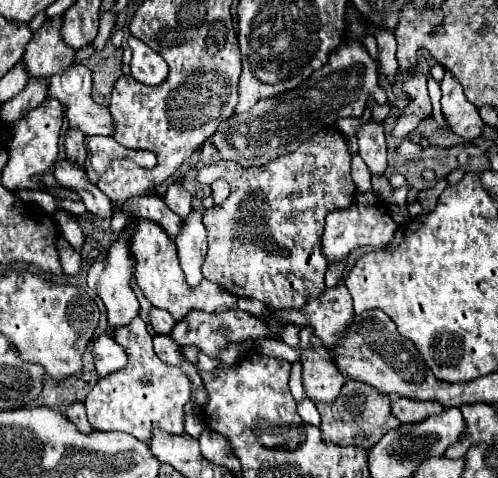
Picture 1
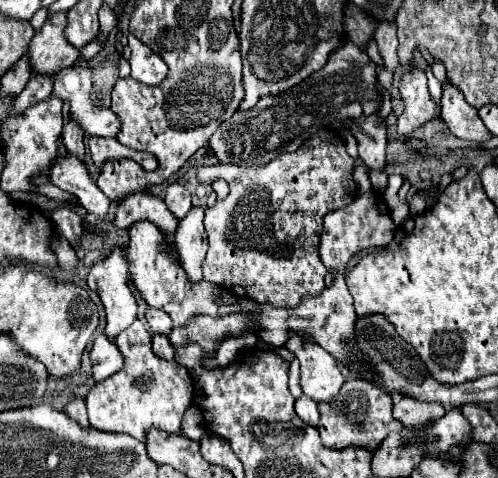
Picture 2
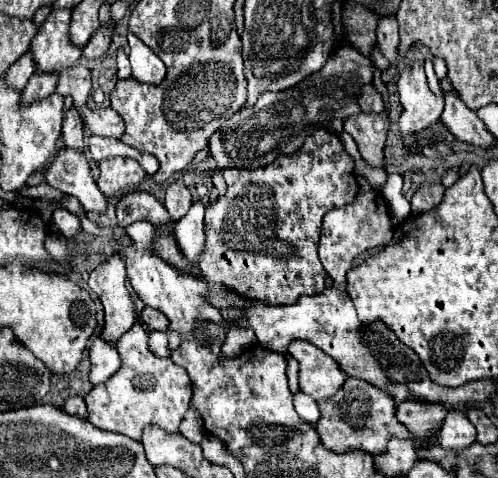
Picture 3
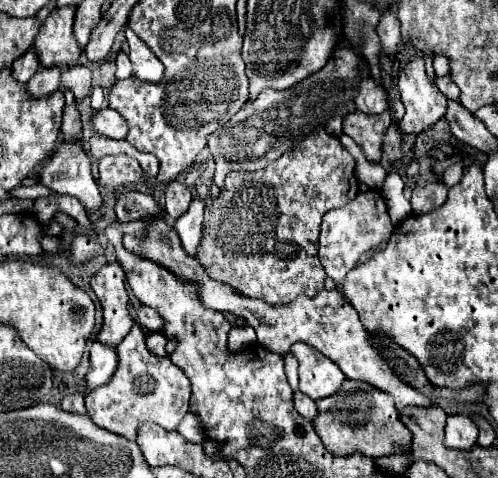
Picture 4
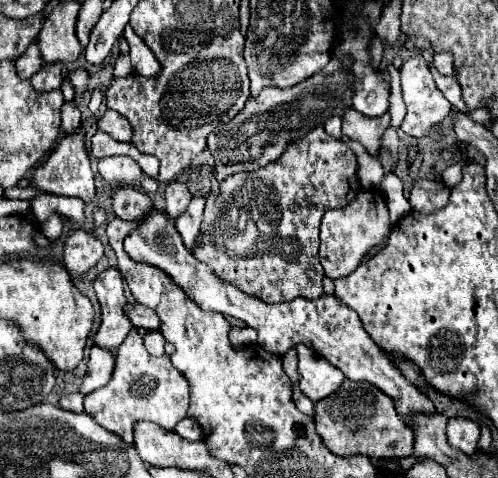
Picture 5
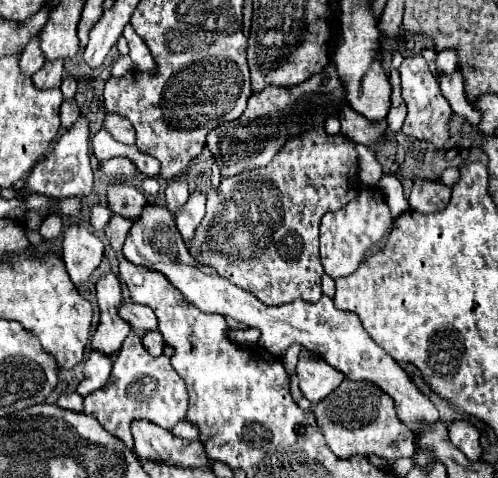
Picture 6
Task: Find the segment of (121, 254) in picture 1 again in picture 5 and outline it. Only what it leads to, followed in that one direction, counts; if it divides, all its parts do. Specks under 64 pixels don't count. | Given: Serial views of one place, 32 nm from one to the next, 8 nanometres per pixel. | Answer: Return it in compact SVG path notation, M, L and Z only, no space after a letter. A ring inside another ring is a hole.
M104 270L94 282L94 290L102 308L102 324L94 334L94 344L100 348L114 350L124 342L124 338L132 330L132 322L128 322L122 312L126 306L126 298L120 270Z

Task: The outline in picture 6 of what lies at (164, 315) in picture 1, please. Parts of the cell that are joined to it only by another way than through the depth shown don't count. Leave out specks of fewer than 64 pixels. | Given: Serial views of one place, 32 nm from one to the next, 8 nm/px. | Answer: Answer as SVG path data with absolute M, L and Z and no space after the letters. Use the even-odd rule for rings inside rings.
M122 300L118 306L118 314L122 320L126 320L134 330L156 330L158 320L154 312L148 306L140 306L136 302L126 302Z

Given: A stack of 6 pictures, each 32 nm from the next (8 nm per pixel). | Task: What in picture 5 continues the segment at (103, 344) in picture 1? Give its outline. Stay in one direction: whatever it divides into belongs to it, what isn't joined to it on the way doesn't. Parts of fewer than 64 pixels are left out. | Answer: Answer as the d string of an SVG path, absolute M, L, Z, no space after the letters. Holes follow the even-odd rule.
M92 346L90 358L88 358L88 370L86 370L86 376L84 376L78 392L86 396L86 394L98 390L100 386L108 384L112 370L114 370L114 354L104 350L104 348Z

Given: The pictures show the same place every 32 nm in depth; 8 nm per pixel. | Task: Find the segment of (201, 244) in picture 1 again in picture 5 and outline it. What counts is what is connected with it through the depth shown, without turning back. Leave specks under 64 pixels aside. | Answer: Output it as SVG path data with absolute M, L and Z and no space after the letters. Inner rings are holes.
M194 194L190 204L186 206L186 210L176 218L176 228L178 228L178 232L180 232L188 250L192 250L196 246L198 232L200 232L200 222L202 222L202 212L204 212L204 202L206 202L204 196Z

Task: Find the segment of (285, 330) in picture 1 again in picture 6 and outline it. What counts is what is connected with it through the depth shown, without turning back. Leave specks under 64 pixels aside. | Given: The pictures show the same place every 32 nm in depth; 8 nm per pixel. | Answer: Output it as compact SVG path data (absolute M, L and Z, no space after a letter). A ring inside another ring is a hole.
M302 350L298 366L296 366L296 374L300 378L302 394L312 404L318 404L320 400L324 400L324 396L336 390L340 382L344 380L342 372L338 372L326 360L320 360L320 356L308 350Z

